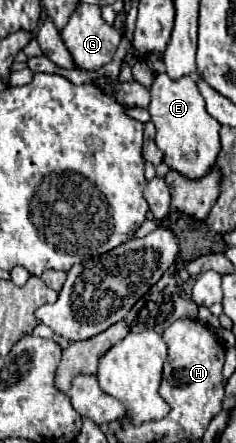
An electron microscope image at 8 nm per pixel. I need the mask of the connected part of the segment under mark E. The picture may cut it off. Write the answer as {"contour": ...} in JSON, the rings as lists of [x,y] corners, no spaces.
{"contour":[[[158,74],[150,88],[150,96],[148,112],[156,126],[156,146],[164,154],[164,164],[190,180],[206,176],[220,152],[220,124],[206,112],[204,98],[200,96],[196,82],[190,76],[170,80],[166,74]]]}

